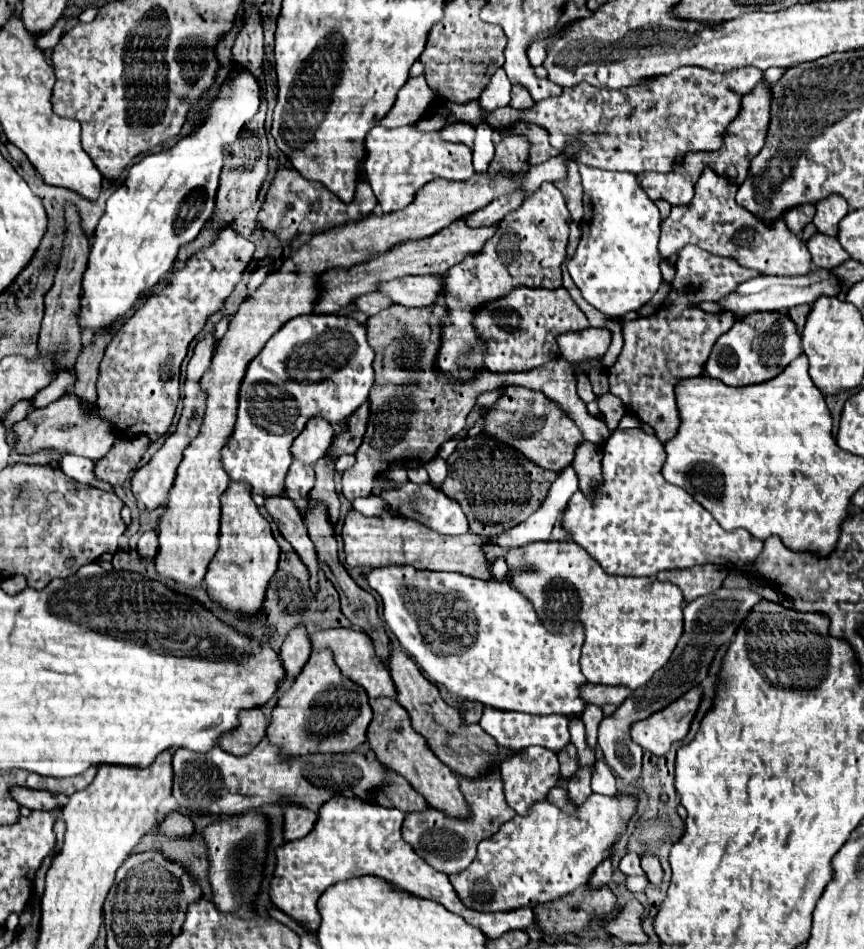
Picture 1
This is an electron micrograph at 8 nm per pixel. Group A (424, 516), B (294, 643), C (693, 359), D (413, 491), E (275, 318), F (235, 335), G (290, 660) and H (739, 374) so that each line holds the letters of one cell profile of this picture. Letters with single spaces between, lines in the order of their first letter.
A D
B G
C
E F
H

